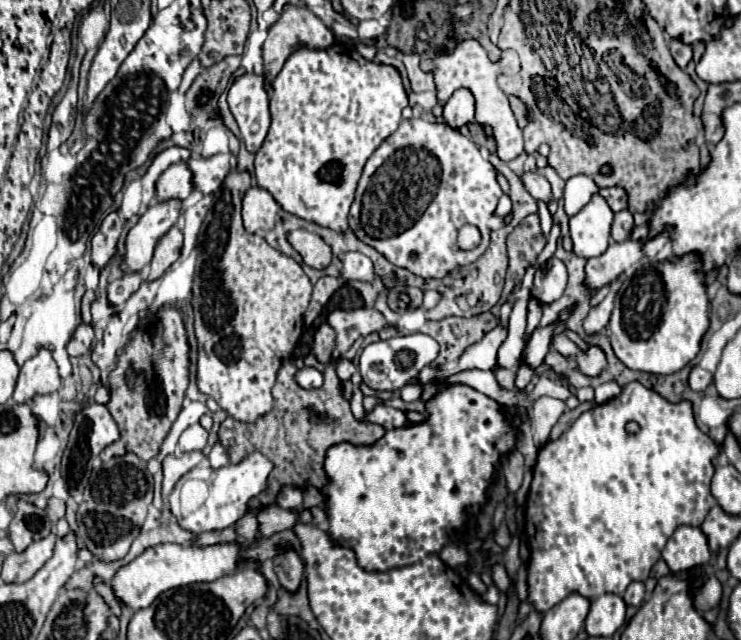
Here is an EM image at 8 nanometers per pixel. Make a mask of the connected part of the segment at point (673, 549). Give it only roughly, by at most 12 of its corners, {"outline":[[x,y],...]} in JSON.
{"outline":[[678,526],[662,558],[674,574],[710,564],[700,528]]}

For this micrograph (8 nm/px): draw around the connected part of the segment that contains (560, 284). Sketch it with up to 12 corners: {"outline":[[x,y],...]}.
{"outline":[[552,256],[534,276],[532,296],[554,302],[566,288],[566,266]]}

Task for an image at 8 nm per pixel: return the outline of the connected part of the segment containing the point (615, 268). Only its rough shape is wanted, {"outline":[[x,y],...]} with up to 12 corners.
{"outline":[[668,232],[610,244],[588,260],[586,284],[602,288],[632,264],[654,258]]}

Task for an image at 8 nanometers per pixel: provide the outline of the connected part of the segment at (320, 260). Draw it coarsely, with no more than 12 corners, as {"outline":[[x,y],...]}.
{"outline":[[306,230],[288,236],[304,264],[324,270],[332,262],[332,248]]}

